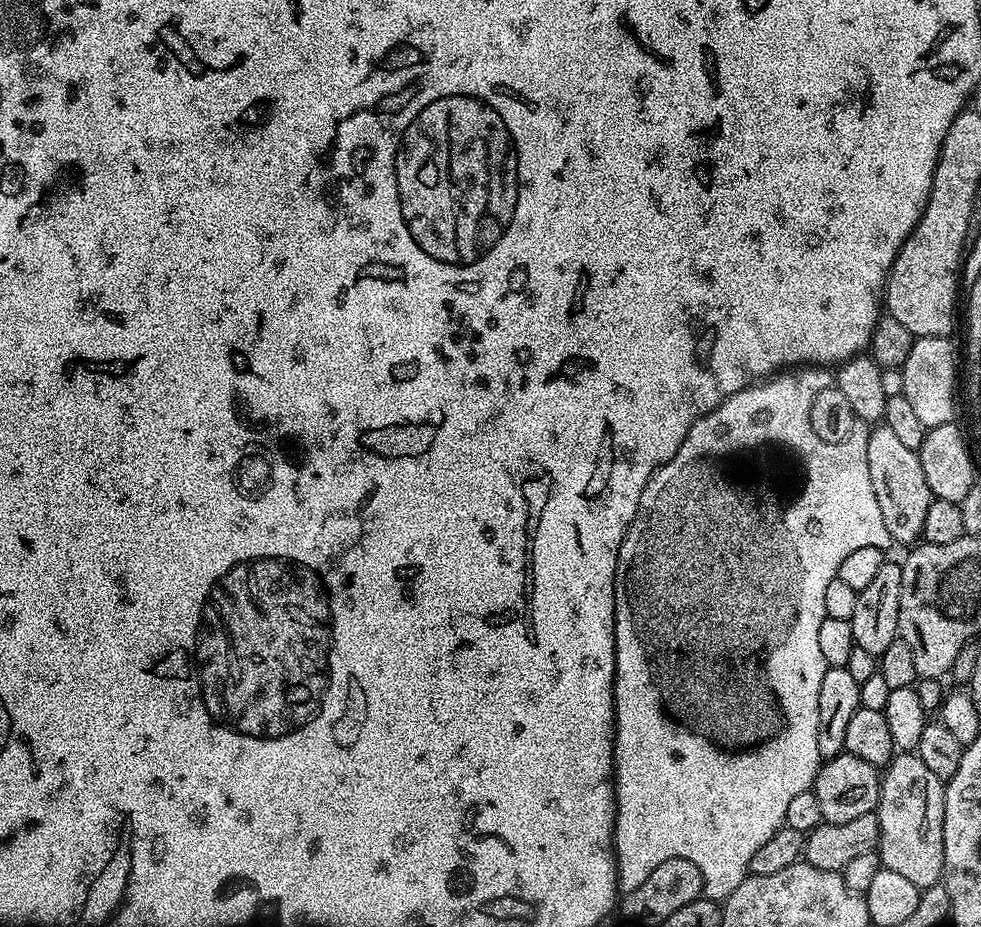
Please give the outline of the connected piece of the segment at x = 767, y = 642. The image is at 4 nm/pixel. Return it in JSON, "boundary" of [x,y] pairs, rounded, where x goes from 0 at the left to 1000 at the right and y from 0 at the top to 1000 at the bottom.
{"boundary":[[[811,395],[811,396],[808,396],[808,397],[807,397],[807,398],[806,398],[806,399],[799,399],[799,400],[796,400],[796,401],[795,401],[795,402],[794,402],[794,403],[791,403],[791,405],[788,405],[788,406],[787,406],[787,407],[786,407],[786,408],[783,408],[783,409],[780,409],[780,410],[779,410],[779,411],[778,411],[778,412],[772,412],[772,413],[770,413],[770,414],[767,414],[767,415],[766,415],[766,416],[764,416],[764,417],[762,417],[762,419],[757,419],[757,420],[756,420],[756,421],[752,421],[752,422],[751,422],[751,423],[750,423],[750,424],[748,424],[748,426],[746,426],[746,427],[742,427],[742,428],[741,428],[741,429],[739,429],[739,430],[738,430],[738,433],[736,433],[736,434],[735,434],[735,436],[734,436],[734,437],[733,437],[733,438],[732,438],[732,439],[731,439],[731,440],[730,440],[730,441],[729,441],[729,442],[728,442],[728,443],[726,443],[726,444],[721,444],[721,447],[719,447],[719,449],[715,449],[715,450],[714,450],[714,452],[713,452],[713,453],[709,453],[709,454],[708,454],[708,455],[707,455],[707,460],[703,460],[703,464],[702,464],[702,465],[701,465],[701,467],[700,467],[700,468],[699,468],[699,472],[698,472],[698,474],[697,474],[697,476],[696,476],[696,477],[695,477],[695,481],[691,481],[691,490],[687,490],[687,494],[683,494],[683,498],[679,498],[679,499],[678,499],[678,501],[677,501],[677,502],[676,502],[676,503],[675,503],[675,504],[673,504],[673,506],[671,506],[671,508],[669,508],[669,509],[668,509],[668,511],[667,511],[667,512],[665,512],[665,515],[663,515],[663,516],[662,516],[662,518],[661,518],[661,519],[660,519],[660,520],[659,520],[659,529],[654,529],[654,537],[653,537],[653,538],[652,538],[652,540],[651,540],[651,542],[650,542],[650,550],[649,550],[649,551],[648,551],[648,553],[647,553],[647,554],[646,554],[646,559],[645,559],[645,560],[644,560],[644,562],[643,562],[643,563],[642,563],[642,567],[641,567],[641,569],[640,569],[640,576],[639,576],[639,579],[638,579],[638,608],[639,608],[639,604],[640,604],[640,614],[638,614],[638,615],[637,615],[637,617],[636,617],[636,614],[635,614],[635,617],[634,617],[634,645],[632,645],[632,646],[629,646],[629,648],[628,648],[628,827],[627,827],[627,830],[626,830],[626,833],[627,833],[627,836],[628,836],[628,837],[629,837],[629,838],[630,838],[630,849],[629,849],[629,852],[628,852],[628,904],[627,904],[627,907],[626,907],[626,914],[627,914],[627,916],[628,916],[628,935],[629,935],[629,940],[630,940],[630,948],[631,948],[631,950],[632,950],[632,956],[633,956],[633,959],[636,959],[636,960],[639,960],[639,961],[640,961],[640,962],[645,962],[645,961],[646,961],[646,960],[650,960],[650,956],[654,956],[654,951],[659,951],[659,947],[663,947],[663,943],[667,943],[667,939],[668,939],[668,936],[669,936],[669,935],[671,935],[671,934],[675,934],[675,930],[679,930],[679,926],[699,926],[699,927],[700,927],[700,928],[702,928],[702,929],[703,929],[703,930],[707,930],[707,934],[712,934],[712,939],[713,939],[713,940],[714,940],[714,942],[715,942],[715,943],[716,943],[716,947],[717,947],[717,948],[718,948],[718,961],[717,961],[717,965],[718,965],[718,967],[719,967],[719,968],[721,968],[721,970],[723,970],[723,971],[729,971],[729,972],[731,972],[731,973],[737,973],[737,972],[739,972],[739,971],[741,971],[741,970],[742,970],[742,967],[743,967],[743,965],[744,965],[744,964],[748,964],[748,960],[752,960],[752,956],[756,956],[756,951],[757,951],[757,950],[758,950],[758,949],[759,949],[759,948],[760,948],[760,947],[761,947],[761,946],[762,946],[762,945],[764,945],[764,944],[765,944],[765,942],[764,942],[764,939],[762,939],[762,935],[764,935],[764,934],[765,934],[765,926],[769,926],[769,920],[770,920],[770,919],[772,919],[772,918],[773,918],[773,916],[775,916],[775,914],[777,914],[777,912],[778,912],[778,910],[779,910],[779,909],[781,909],[781,907],[782,907],[782,906],[784,906],[784,905],[785,905],[785,904],[789,904],[789,900],[790,900],[790,899],[791,899],[791,896],[792,896],[792,895],[794,895],[794,893],[798,893],[798,892],[800,892],[800,888],[799,888],[799,883],[800,883],[800,882],[801,882],[801,873],[802,873],[802,871],[804,871],[804,869],[805,869],[805,865],[806,865],[806,863],[807,863],[807,862],[808,862],[808,861],[810,861],[810,860],[811,860],[811,859],[812,859],[812,858],[813,858],[813,857],[818,857],[818,855],[819,855],[819,854],[823,854],[823,853],[825,853],[825,851],[827,851],[827,850],[828,850],[828,849],[829,849],[829,847],[831,847],[831,844],[832,844],[832,836],[833,836],[833,835],[834,835],[834,834],[836,834],[836,826],[837,826],[837,823],[838,823],[838,817],[837,817],[837,813],[836,813],[836,810],[835,810],[835,809],[834,809],[834,744],[838,744],[838,731],[839,731],[839,730],[840,730],[840,728],[841,728],[841,727],[842,727],[842,723],[843,723],[843,722],[844,722],[844,720],[845,720],[845,718],[844,718],[844,715],[842,715],[842,713],[841,713],[841,712],[840,712],[840,711],[839,711],[839,710],[838,710],[838,701],[837,701],[837,699],[836,699],[836,696],[835,696],[835,694],[834,694],[834,675],[838,675],[838,671],[839,671],[839,670],[840,670],[840,667],[841,667],[841,665],[842,665],[842,635],[844,635],[844,633],[846,633],[846,628],[850,628],[850,627],[851,627],[851,626],[853,626],[853,624],[854,624],[854,611],[858,611],[858,606],[859,606],[859,604],[861,604],[861,603],[862,603],[862,601],[863,601],[863,600],[865,600],[865,598],[866,598],[866,597],[867,597],[867,595],[870,595],[870,594],[871,594],[871,593],[880,593],[880,591],[881,591],[881,590],[883,590],[883,589],[891,589],[891,590],[892,590],[892,591],[899,591],[899,592],[904,592],[904,591],[905,591],[905,590],[906,590],[906,588],[908,588],[908,587],[909,587],[909,586],[910,586],[910,584],[909,584],[909,581],[908,581],[908,580],[907,580],[907,572],[903,572],[903,563],[899,563],[899,550],[898,550],[898,548],[896,548],[896,547],[895,547],[895,537],[891,537],[891,524],[890,524],[890,523],[889,523],[889,521],[888,521],[888,520],[887,520],[887,503],[886,503],[886,502],[885,502],[885,499],[884,499],[884,498],[883,498],[883,477],[884,477],[884,476],[885,476],[885,468],[886,468],[886,465],[887,465],[887,462],[886,462],[886,458],[884,458],[884,457],[882,457],[882,455],[881,455],[881,453],[880,453],[880,452],[879,452],[879,451],[875,451],[875,447],[871,447],[871,442],[866,442],[866,434],[862,434],[862,425],[858,425],[858,421],[857,421],[857,420],[856,420],[856,419],[853,419],[853,417],[852,417],[852,415],[851,415],[851,413],[850,413],[850,406],[849,406],[849,402],[848,402],[848,401],[847,401],[847,400],[845,400],[845,398],[844,398],[844,397],[843,397],[843,396],[840,396],[840,395]]]}

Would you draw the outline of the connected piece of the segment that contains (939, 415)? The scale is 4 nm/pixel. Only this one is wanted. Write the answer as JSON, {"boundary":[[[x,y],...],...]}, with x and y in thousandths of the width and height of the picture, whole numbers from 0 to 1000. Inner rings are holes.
{"boundary":[[[935,362],[931,376],[919,396],[922,402],[922,425],[928,438],[936,447],[940,460],[945,464],[952,460],[971,456],[975,450],[975,420],[977,412],[971,410],[969,381],[977,378],[976,372],[966,373],[965,362]]]}

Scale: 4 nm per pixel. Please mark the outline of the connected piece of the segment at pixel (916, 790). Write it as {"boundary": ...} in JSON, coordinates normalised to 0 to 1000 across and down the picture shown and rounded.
{"boundary":[[[914,812],[906,823],[897,843],[897,861],[894,867],[896,882],[896,909],[898,933],[922,944],[934,958],[947,958],[959,950],[963,932],[963,905],[960,892],[963,891],[963,845],[949,834],[935,812]]]}

